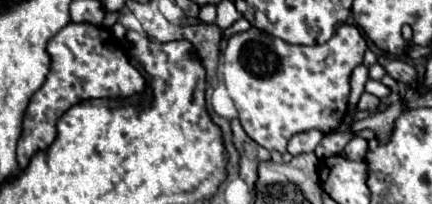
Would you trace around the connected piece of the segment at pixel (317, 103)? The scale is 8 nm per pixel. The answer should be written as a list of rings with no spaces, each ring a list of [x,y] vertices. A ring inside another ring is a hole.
[[[343,23],[337,27],[335,35],[323,43],[323,45],[289,45],[281,39],[269,37],[259,29],[249,29],[245,33],[231,35],[223,53],[225,69],[223,69],[223,81],[225,87],[235,101],[235,107],[239,111],[239,121],[245,129],[245,133],[259,143],[265,149],[277,149],[279,153],[285,153],[287,141],[295,133],[321,129],[331,131],[341,123],[341,119],[347,115],[347,97],[349,97],[349,77],[351,71],[363,61],[363,53],[367,49],[367,41],[361,35],[361,31],[355,25]]]

